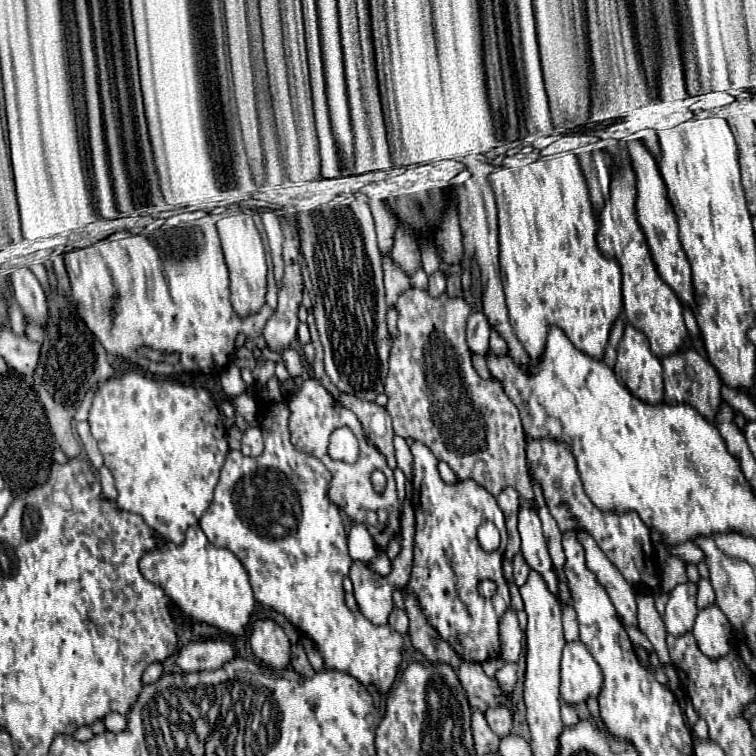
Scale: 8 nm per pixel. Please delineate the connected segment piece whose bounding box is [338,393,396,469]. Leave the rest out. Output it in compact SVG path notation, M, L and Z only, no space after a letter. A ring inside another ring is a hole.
M342 393L338 397L340 405L344 405L346 409L350 409L352 413L356 413L356 417L360 419L362 427L364 427L364 433L368 437L368 441L378 447L386 459L388 459L388 465L392 469L396 469L396 459L394 459L394 445L392 445L392 419L388 415L388 411L376 403L368 403L368 401L362 401L362 399L356 399L354 395L346 395Z

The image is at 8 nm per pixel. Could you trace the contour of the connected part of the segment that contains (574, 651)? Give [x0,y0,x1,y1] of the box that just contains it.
[560,643,602,705]

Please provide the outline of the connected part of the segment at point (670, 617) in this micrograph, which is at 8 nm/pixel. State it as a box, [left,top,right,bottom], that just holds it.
[664,583,696,637]

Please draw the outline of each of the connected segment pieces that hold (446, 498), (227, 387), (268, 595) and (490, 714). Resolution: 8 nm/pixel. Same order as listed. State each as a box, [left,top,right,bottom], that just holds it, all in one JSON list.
[[402,441,510,663],[220,363,246,395],[200,403,404,693],[486,705,512,737]]

